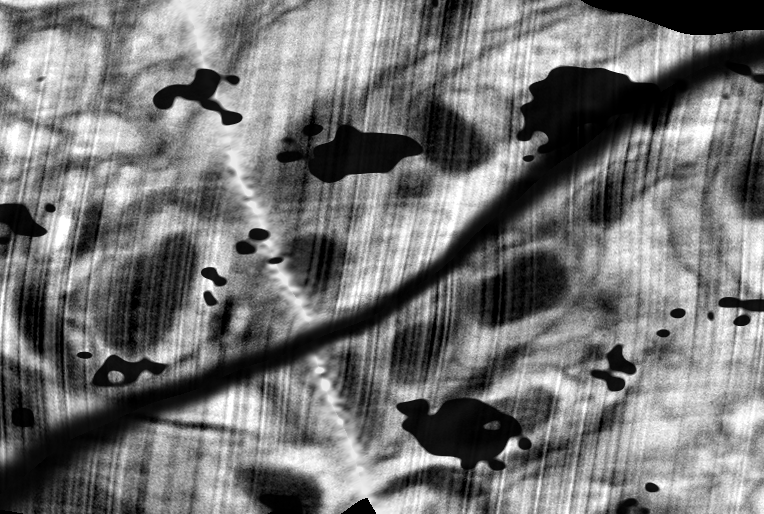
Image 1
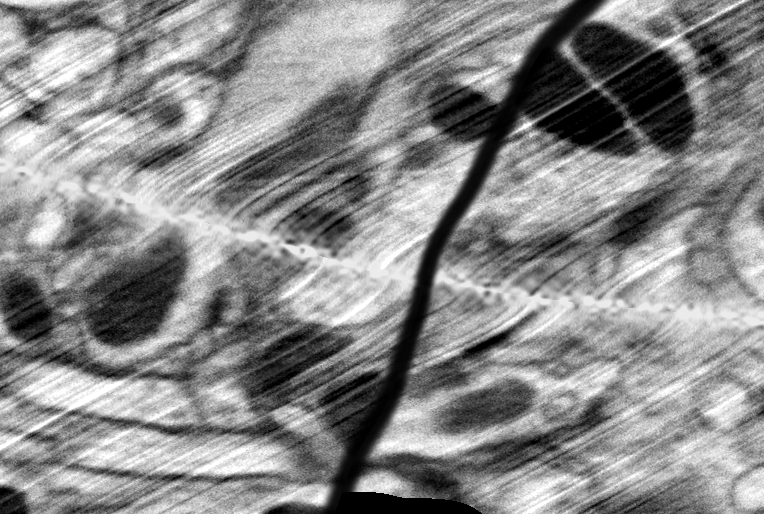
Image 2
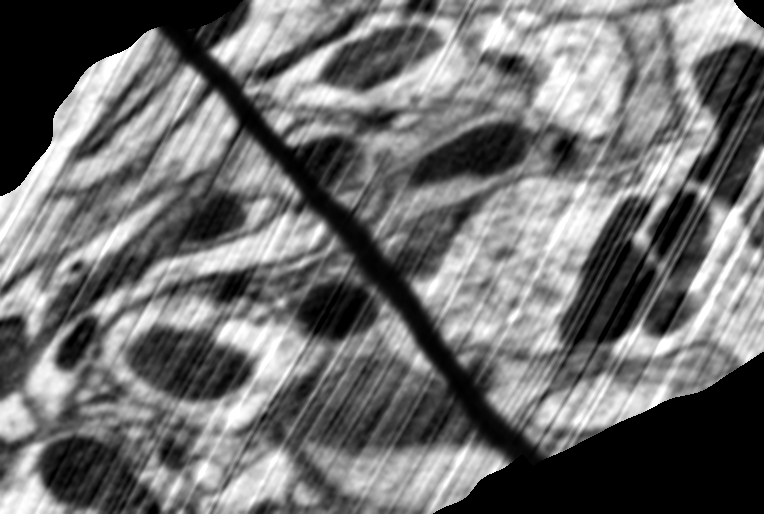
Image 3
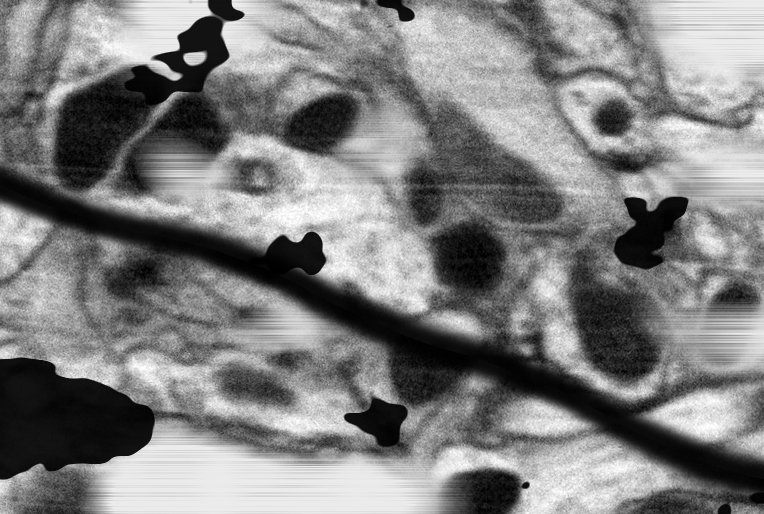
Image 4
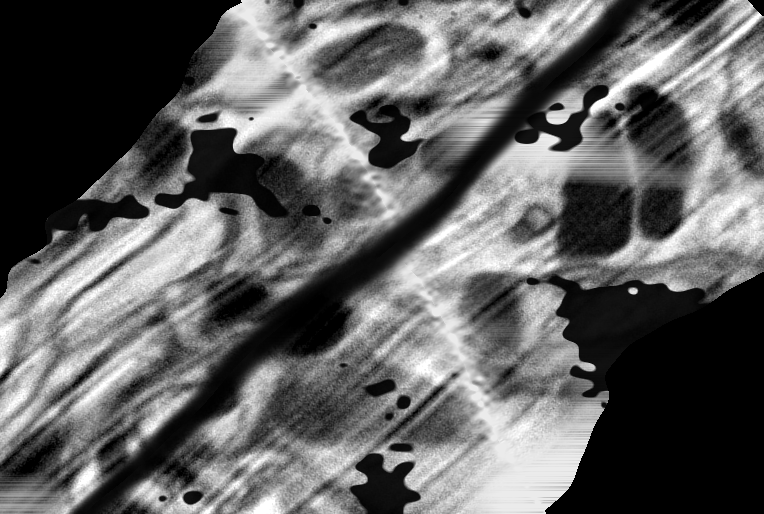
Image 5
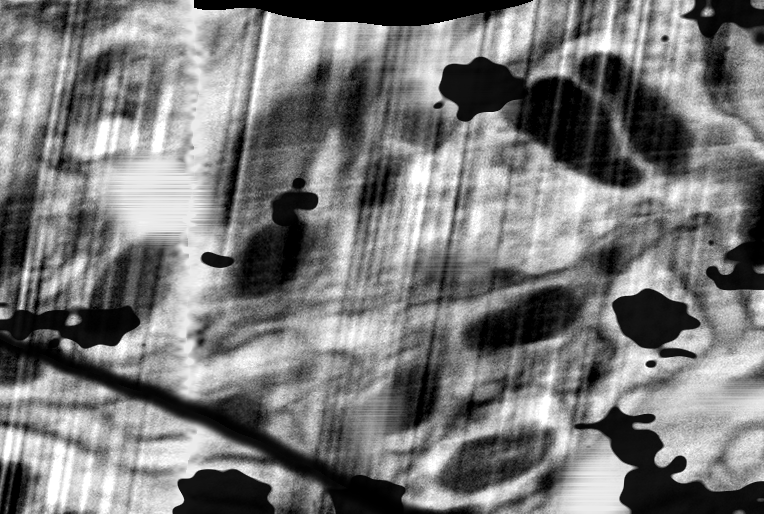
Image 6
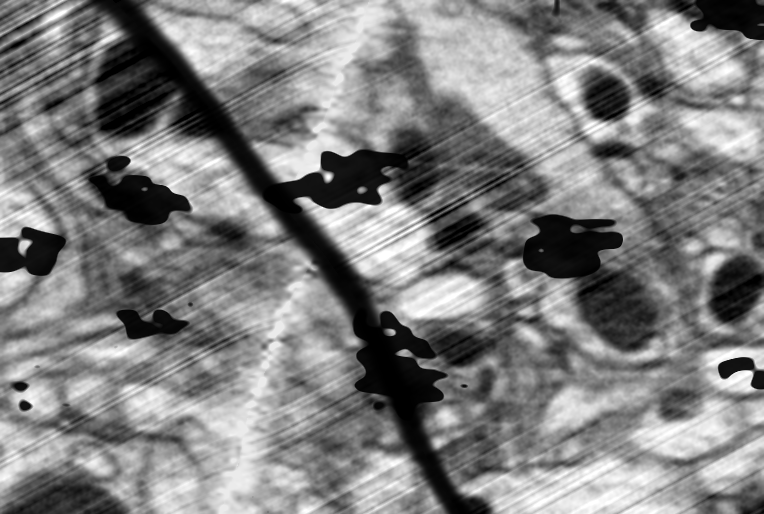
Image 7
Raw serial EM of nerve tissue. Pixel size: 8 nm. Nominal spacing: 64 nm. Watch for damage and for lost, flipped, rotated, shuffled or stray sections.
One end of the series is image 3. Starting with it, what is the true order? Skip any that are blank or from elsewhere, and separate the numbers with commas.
3, 6, 5, 1, 2, 4, 7

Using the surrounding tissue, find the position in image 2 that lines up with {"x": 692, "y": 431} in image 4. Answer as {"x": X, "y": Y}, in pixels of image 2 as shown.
{"x": 51, "y": 392}

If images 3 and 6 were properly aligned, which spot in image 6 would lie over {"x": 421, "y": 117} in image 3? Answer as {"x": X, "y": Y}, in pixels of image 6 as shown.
{"x": 502, "y": 382}

